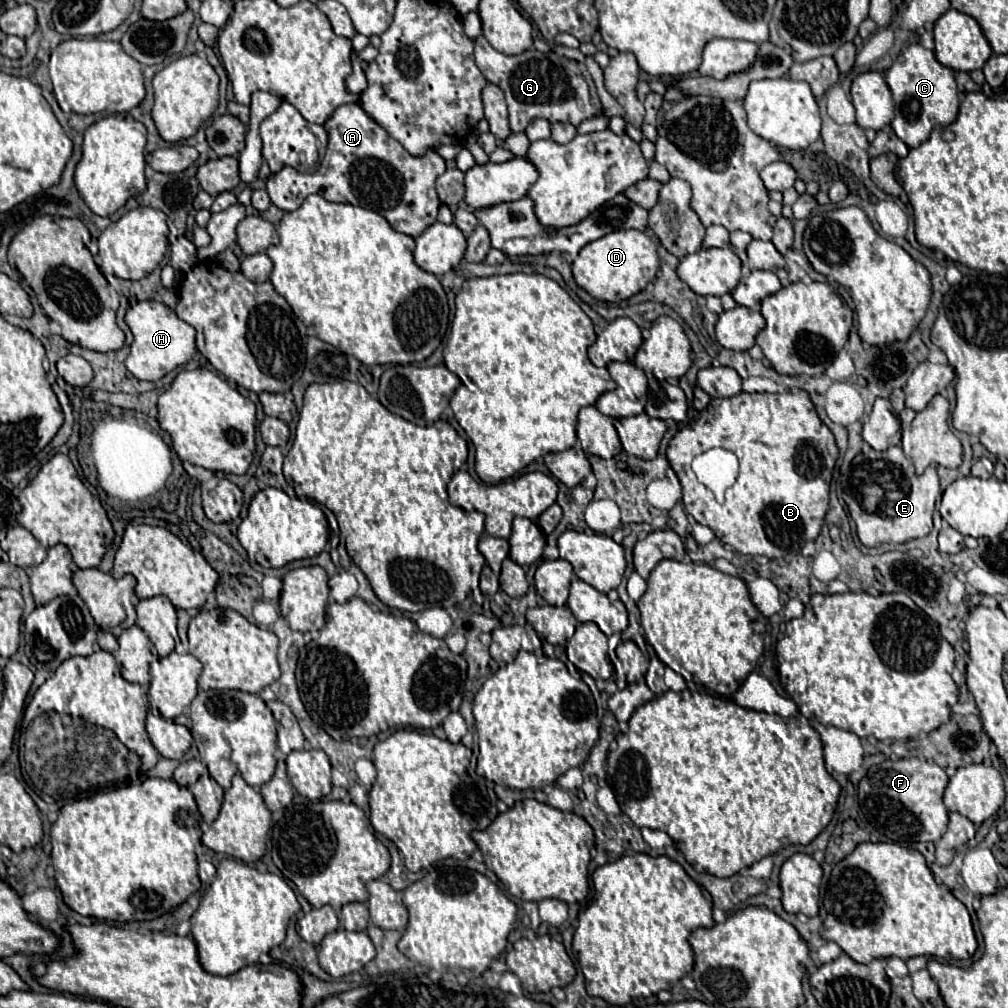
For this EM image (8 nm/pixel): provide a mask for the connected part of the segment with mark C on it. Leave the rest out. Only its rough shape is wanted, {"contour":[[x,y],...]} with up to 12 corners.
{"contour":[[922,45],[886,71],[892,131],[908,147],[950,125],[952,69]]}

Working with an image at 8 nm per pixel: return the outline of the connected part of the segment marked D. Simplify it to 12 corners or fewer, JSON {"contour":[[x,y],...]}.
{"contour":[[636,229],[584,245],[576,285],[610,303],[656,277],[654,241]]}

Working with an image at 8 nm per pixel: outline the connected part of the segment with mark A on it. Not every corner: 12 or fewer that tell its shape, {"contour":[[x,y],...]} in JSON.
{"contour":[[358,103],[324,123],[316,173],[266,181],[282,211],[318,193],[420,237],[436,223],[436,151],[412,157]]}

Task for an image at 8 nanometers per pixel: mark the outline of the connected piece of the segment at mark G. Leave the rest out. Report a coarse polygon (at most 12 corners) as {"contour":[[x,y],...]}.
{"contour":[[554,51],[474,57],[504,91],[512,133],[534,117],[580,125],[602,113],[590,73]]}

